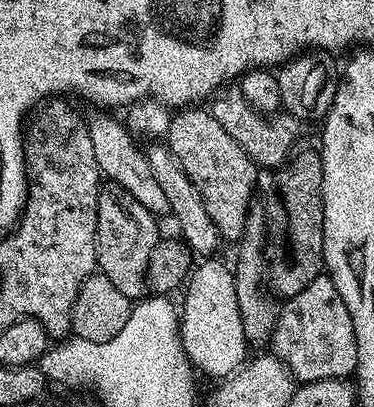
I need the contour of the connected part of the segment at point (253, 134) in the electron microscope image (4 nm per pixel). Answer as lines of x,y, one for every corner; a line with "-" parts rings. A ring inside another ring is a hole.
227,85
217,92
209,100
208,110
220,125
232,136
232,141
248,153
248,157
259,168
275,167
281,168
289,160
299,146
298,138
302,135
303,120
289,113
275,113
269,117
248,105
248,101
242,96
241,86

